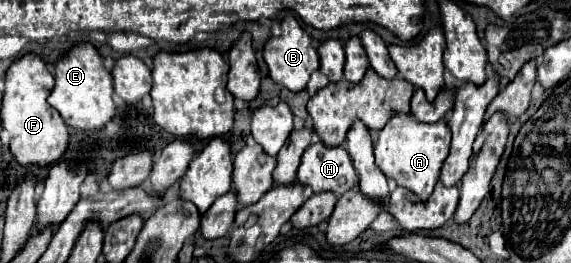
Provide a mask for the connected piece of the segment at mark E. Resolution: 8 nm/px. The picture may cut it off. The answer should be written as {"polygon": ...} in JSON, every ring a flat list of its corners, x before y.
{"polygon":[[77,43,65,51,55,63,55,87,49,95,49,103,59,111,69,127,95,131,101,129,115,115,111,73,103,67,99,51,91,43]]}

